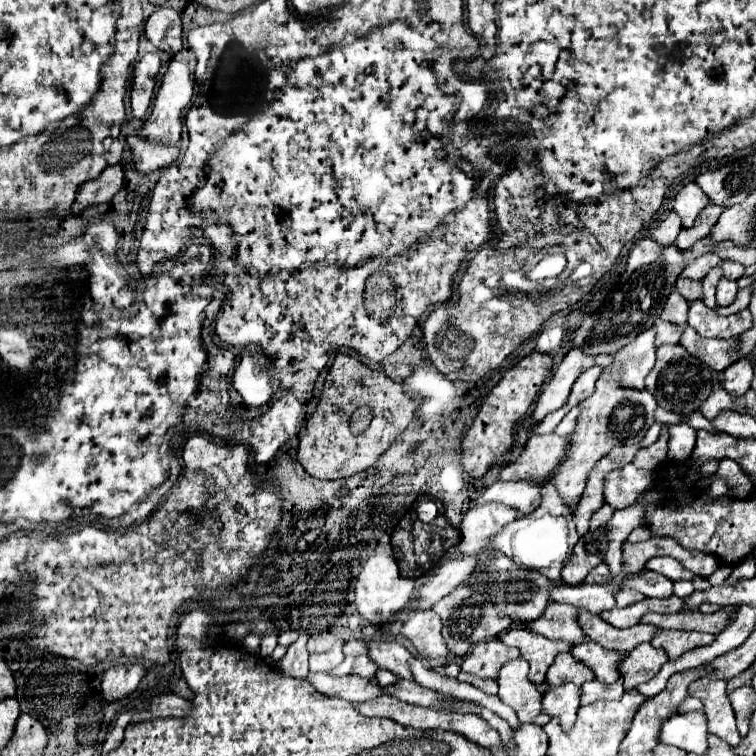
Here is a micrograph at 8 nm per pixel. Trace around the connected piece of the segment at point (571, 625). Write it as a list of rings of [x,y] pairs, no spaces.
[[[549,604],[547,610],[543,612],[543,616],[539,620],[527,622],[525,626],[541,636],[547,636],[551,640],[565,640],[569,644],[579,644],[585,640],[583,630],[577,624],[577,608],[569,606],[569,604]]]

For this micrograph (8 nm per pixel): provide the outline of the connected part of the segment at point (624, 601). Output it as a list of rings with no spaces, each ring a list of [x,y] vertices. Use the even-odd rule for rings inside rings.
[[[621,590],[619,592],[619,598],[617,598],[617,606],[627,606],[627,604],[633,604],[637,600],[643,600],[645,596],[641,592],[631,592],[631,590]]]

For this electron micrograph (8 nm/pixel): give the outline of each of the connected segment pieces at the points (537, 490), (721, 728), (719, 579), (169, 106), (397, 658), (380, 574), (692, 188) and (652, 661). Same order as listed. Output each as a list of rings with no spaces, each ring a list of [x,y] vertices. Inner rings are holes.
[[[497,480],[495,484],[483,490],[483,494],[475,500],[475,506],[485,504],[485,502],[501,502],[501,504],[513,506],[515,510],[523,514],[529,514],[541,504],[541,488],[543,488],[543,480],[541,482],[537,480],[517,480],[517,482]]]
[[[707,676],[695,680],[689,684],[689,696],[697,696],[703,702],[703,710],[707,712],[709,720],[709,732],[729,742],[733,748],[739,746],[741,736],[737,732],[735,714],[731,708],[731,702],[727,698],[725,680],[711,680]]]
[[[721,564],[707,580],[709,580],[709,584],[723,584],[727,578],[729,578],[729,574],[731,574],[731,566],[729,564]]]
[[[173,60],[163,76],[153,112],[139,130],[141,136],[159,142],[177,142],[183,128],[183,110],[191,102],[193,80],[185,62]]]
[[[369,640],[367,648],[369,648],[371,660],[379,664],[379,668],[391,670],[405,680],[413,680],[409,666],[407,666],[407,660],[411,658],[411,654],[401,644],[387,642],[387,640]]]
[[[377,554],[377,556],[371,556],[359,576],[357,576],[357,586],[355,586],[355,606],[357,606],[357,612],[369,620],[371,624],[385,624],[395,612],[403,610],[413,594],[415,594],[415,580],[411,578],[405,578],[401,574],[397,574],[397,560],[395,556],[389,556],[391,560],[387,562],[387,556],[385,554]],[[377,556],[381,556],[381,560],[377,560]]]
[[[695,182],[683,186],[675,196],[675,212],[681,218],[681,228],[691,228],[699,216],[699,212],[709,204],[709,198],[699,190]]]
[[[649,642],[639,644],[631,652],[623,652],[619,672],[625,680],[625,690],[633,690],[641,682],[649,682],[665,662],[665,652],[653,648]]]

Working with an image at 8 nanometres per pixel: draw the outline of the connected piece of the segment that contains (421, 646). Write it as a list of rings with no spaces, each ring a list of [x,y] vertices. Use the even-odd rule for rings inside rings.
[[[433,610],[411,612],[401,628],[401,634],[413,642],[419,656],[425,658],[431,668],[447,664],[449,650],[441,636],[441,628],[441,618]]]

